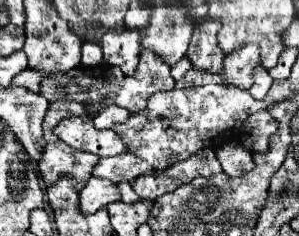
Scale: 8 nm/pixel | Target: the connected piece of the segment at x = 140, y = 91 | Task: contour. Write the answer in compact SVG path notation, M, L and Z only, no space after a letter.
M143 49L139 57L139 65L133 75L125 75L121 69L115 69L115 65L97 65L97 67L75 67L75 71L69 71L71 83L65 85L65 97L73 101L83 101L87 109L91 109L91 115L101 113L103 109L117 105L127 109L129 113L143 111L147 107L147 101L157 91L171 91L175 89L175 79L169 75L169 65L165 61L159 61L151 49Z

